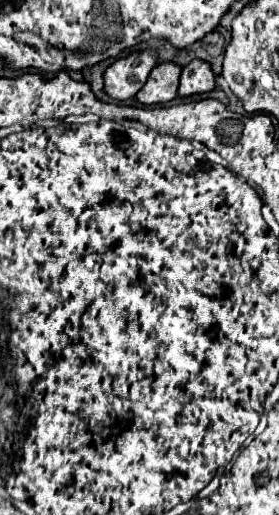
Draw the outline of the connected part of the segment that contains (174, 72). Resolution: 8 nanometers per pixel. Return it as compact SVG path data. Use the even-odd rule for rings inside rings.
M168 62L156 66L144 88L136 94L136 100L142 102L144 106L154 106L154 104L166 104L178 96L178 80L180 80L180 66Z

